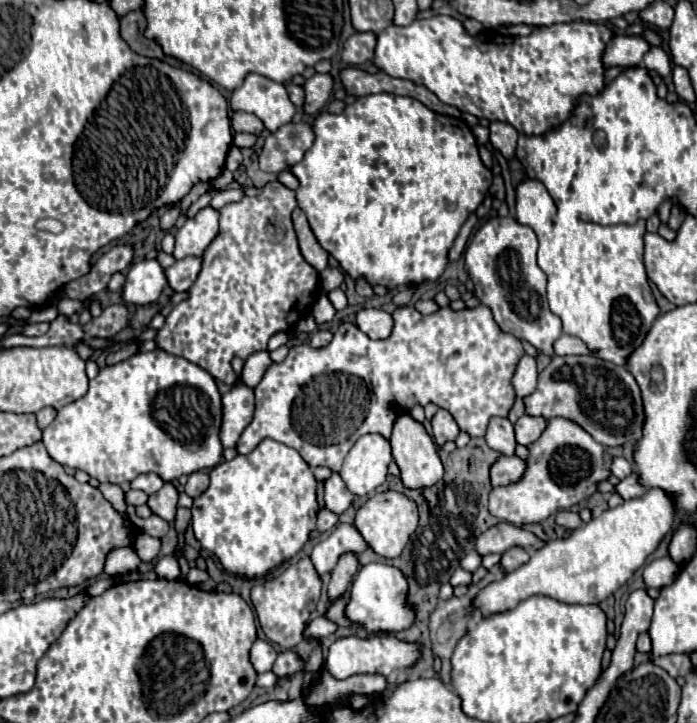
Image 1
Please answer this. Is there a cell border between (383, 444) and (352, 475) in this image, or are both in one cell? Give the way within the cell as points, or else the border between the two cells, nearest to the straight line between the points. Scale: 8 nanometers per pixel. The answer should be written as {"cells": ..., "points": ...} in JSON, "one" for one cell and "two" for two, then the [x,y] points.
{"cells":"one","points":[[353,476]]}

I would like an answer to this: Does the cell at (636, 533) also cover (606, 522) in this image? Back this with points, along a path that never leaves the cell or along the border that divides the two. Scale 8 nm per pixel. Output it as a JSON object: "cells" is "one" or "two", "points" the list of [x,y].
{"cells":"one","points":[[615,534]]}

